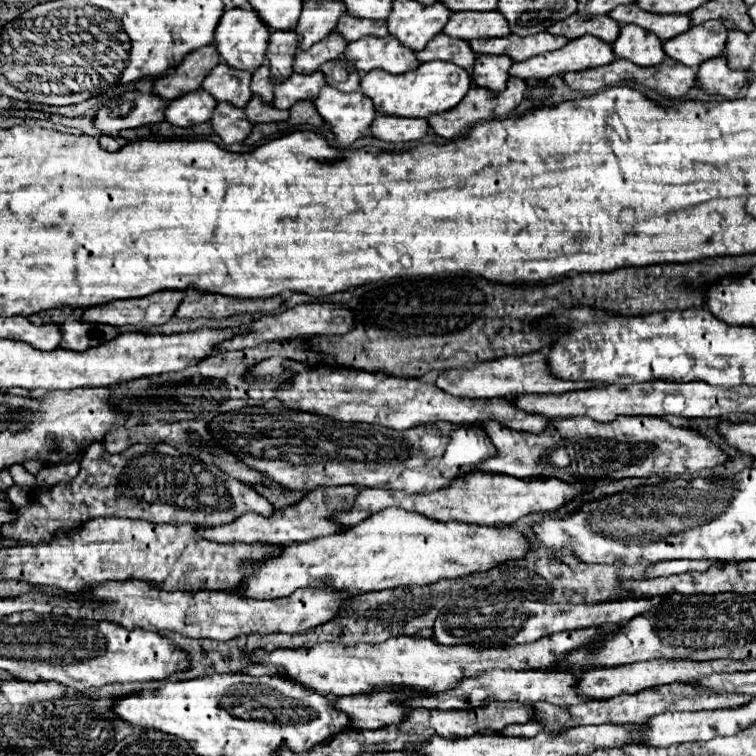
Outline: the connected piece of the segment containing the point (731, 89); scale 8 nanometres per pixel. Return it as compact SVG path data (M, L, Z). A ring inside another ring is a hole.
M721 55L717 59L707 59L705 63L701 63L697 79L707 93L717 93L725 99L733 99L739 93L739 89L749 83L749 75L751 71L731 69L725 63L725 57Z

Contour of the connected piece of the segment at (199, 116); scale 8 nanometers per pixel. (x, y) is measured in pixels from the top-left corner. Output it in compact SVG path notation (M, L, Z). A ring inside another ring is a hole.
M197 89L189 95L169 101L165 109L165 119L177 127L197 125L211 119L213 107L217 107L217 101L213 101L213 97L205 89Z

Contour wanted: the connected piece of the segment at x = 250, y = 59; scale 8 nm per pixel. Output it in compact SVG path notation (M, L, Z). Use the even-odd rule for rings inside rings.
M233 7L229 11L223 13L219 27L215 29L215 45L219 55L235 69L247 69L247 71L255 71L257 67L261 67L267 59L267 49L269 49L269 35L271 31L265 27L265 23L261 23L261 19L257 19L257 13L253 9L239 9Z

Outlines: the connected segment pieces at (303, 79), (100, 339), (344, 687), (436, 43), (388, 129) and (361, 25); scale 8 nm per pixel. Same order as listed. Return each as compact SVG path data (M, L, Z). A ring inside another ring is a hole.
M321 71L311 73L311 75L293 73L289 79L275 85L273 107L289 109L297 101L303 101L303 99L313 101L313 99L317 99L317 91L323 85L325 85L325 75L321 75Z
M81 321L63 323L61 331L63 331L61 347L69 347L71 351L87 351L89 347L107 343L109 339L115 339L121 333L117 327L93 325L93 323L81 323Z
M595 627L579 629L579 631L565 631L547 635L535 643L517 645L517 647L491 647L491 649L477 649L471 645L439 645L433 639L419 639L419 637L391 637L383 643L359 643L359 645L343 645L343 643L317 643L313 647L299 647L299 649L255 649L251 653L253 663L263 665L277 665L283 669L283 677L317 691L325 697L329 695L357 695L369 693L371 689L385 689L385 687L413 687L423 689L429 693L445 691L447 687L455 687L463 677L477 677L485 669L545 669L547 665L555 665L563 659L565 653L577 649L585 643L601 641L603 633Z
M439 33L433 41L429 41L427 47L417 53L417 59L421 63L441 59L441 61L455 63L467 71L473 69L473 63L475 63L475 55L473 55L473 49L469 47L469 43L463 39L453 39L445 33Z
M377 115L371 133L377 139L401 143L401 141L419 141L427 135L427 119L389 119L389 115Z
M351 15L341 17L337 31L347 39L347 41L357 41L365 35L375 35L375 37L383 37L387 35L387 27L385 21L373 21L373 19L357 19Z

